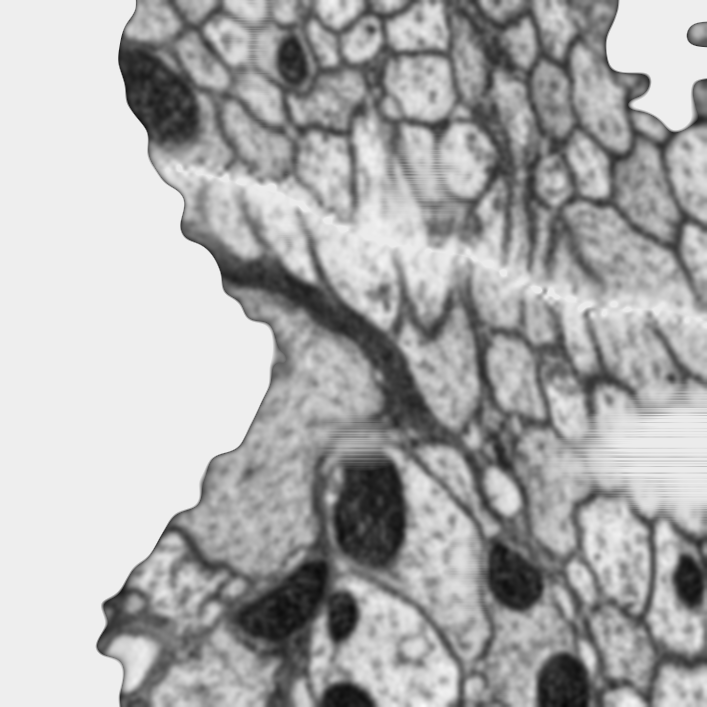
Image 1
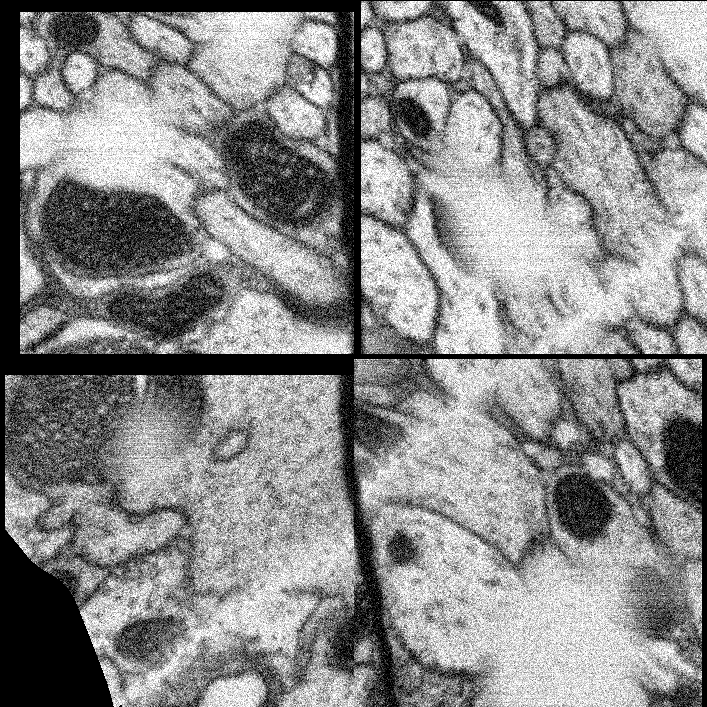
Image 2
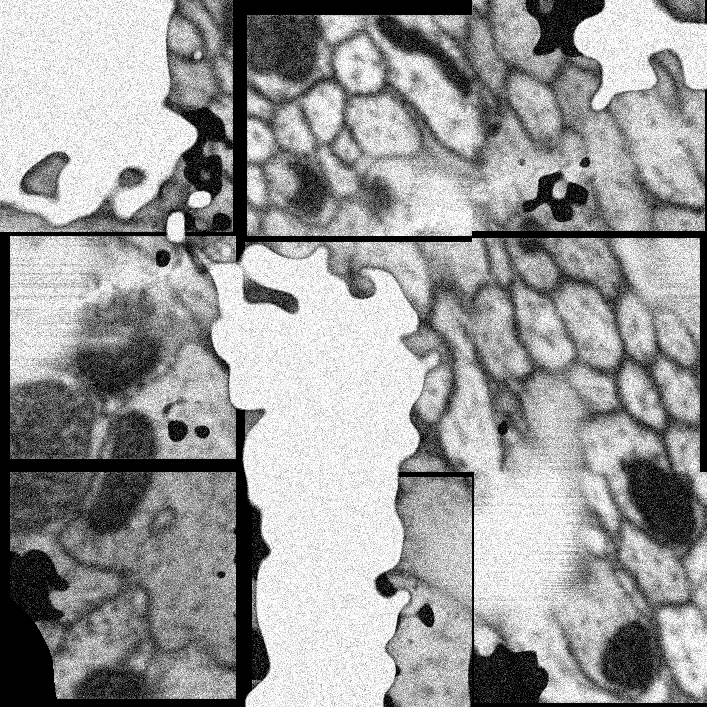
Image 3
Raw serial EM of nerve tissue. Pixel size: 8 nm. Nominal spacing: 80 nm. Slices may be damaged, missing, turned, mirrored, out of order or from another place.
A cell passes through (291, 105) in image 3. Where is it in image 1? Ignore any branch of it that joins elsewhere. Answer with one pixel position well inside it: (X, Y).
(288, 4)

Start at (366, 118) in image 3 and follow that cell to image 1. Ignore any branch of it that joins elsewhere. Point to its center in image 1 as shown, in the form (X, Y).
(424, 84)

